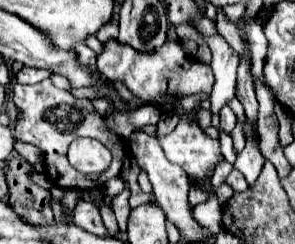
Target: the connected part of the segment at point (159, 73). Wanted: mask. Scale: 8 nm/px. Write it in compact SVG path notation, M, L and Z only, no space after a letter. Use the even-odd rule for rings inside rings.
M109 40L103 44L103 54L97 56L97 66L101 74L109 80L121 80L125 86L141 100L149 100L155 96L167 96L167 98L185 98L191 94L211 94L213 88L213 72L209 64L199 62L197 58L185 56L179 42L167 42L159 52L155 54L139 54L133 48L123 48L117 40Z

